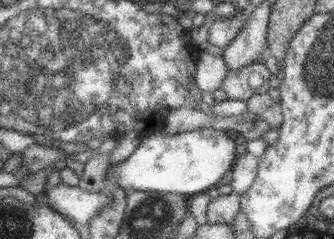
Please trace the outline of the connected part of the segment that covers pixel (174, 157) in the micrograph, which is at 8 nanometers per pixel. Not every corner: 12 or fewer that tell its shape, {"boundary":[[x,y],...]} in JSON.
{"boundary":[[229,131],[142,136],[105,180],[206,193],[232,169]]}

